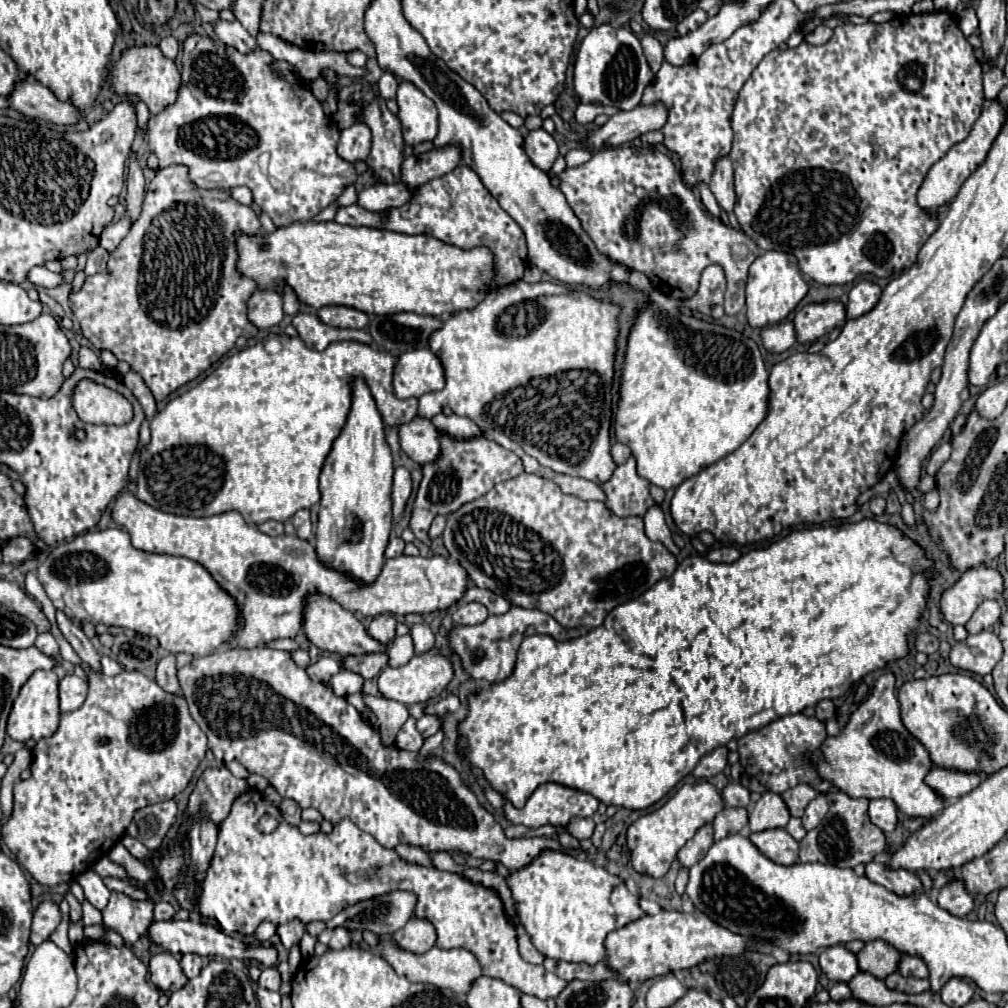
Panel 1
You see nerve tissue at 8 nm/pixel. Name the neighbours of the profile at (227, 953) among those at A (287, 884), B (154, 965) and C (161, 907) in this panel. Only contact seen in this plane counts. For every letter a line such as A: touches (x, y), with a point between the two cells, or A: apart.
A: touches (229, 934)
B: touches (166, 950)
C: touches (162, 919)

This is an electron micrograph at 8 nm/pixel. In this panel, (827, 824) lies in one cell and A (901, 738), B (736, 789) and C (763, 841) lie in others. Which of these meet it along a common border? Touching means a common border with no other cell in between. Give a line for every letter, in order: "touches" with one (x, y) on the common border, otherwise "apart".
A: touches (850, 795)
B: apart
C: touches (798, 850)

